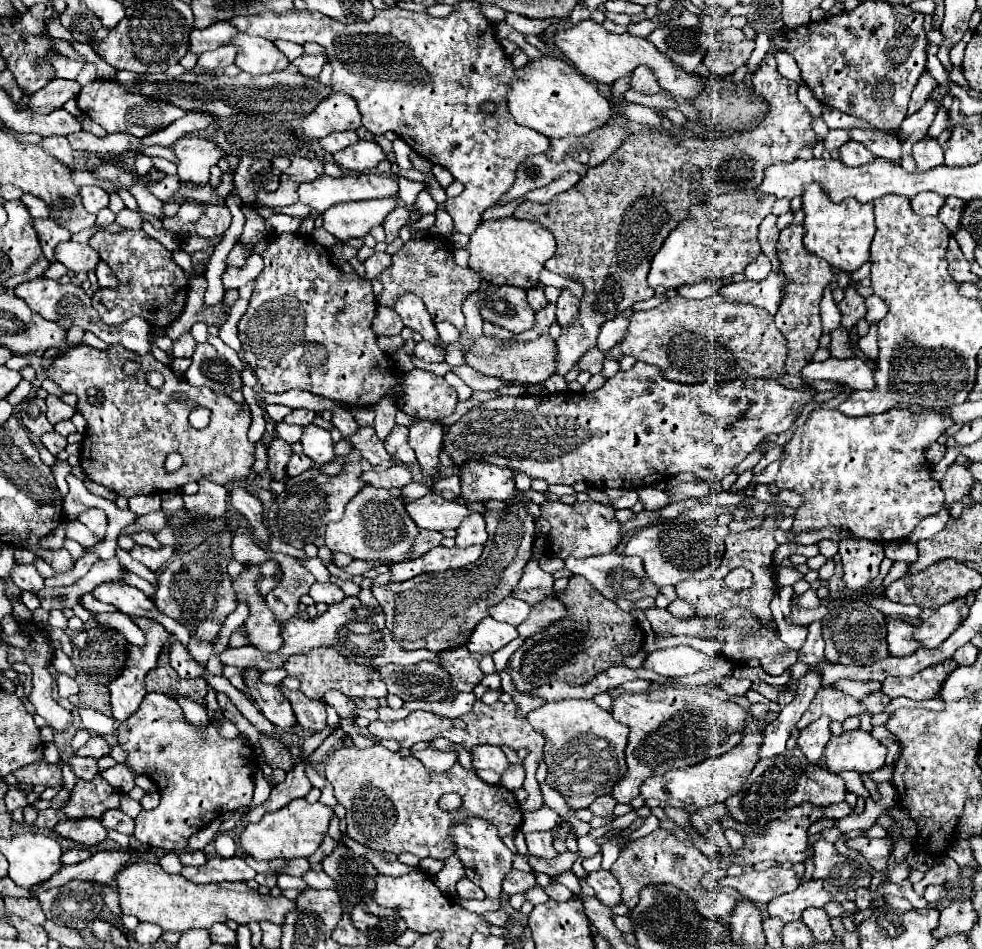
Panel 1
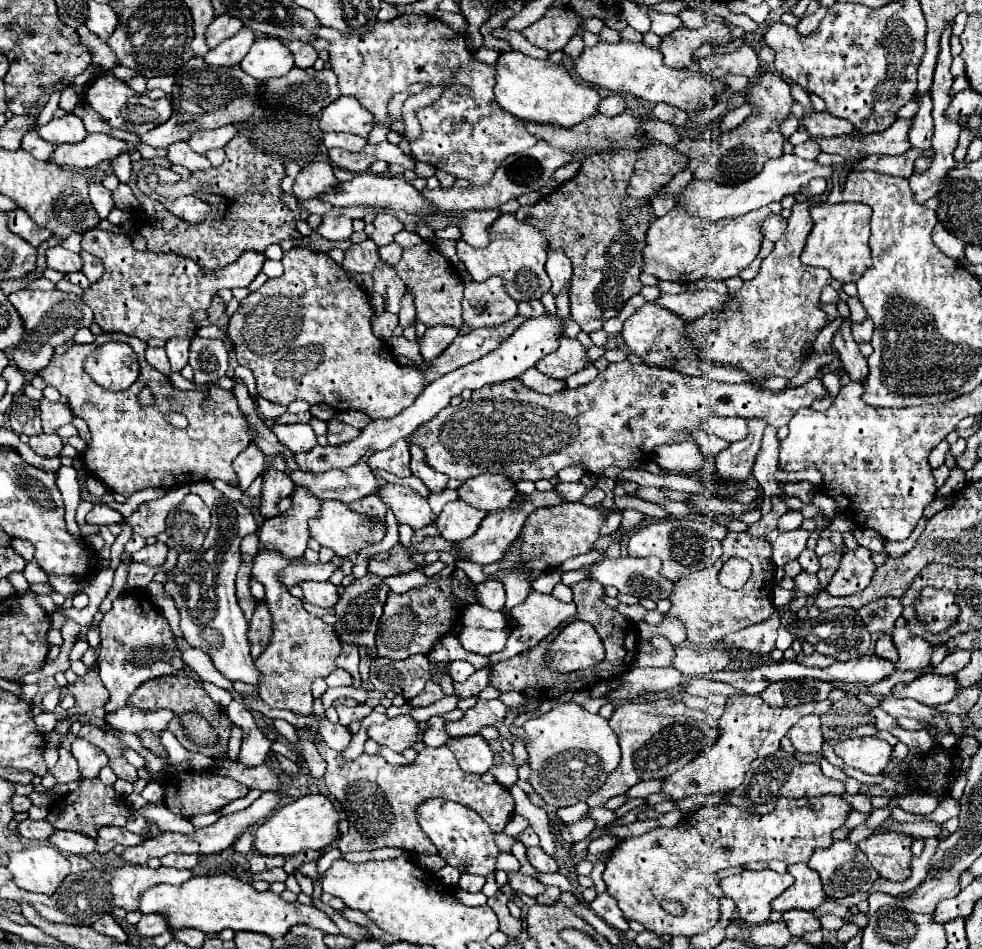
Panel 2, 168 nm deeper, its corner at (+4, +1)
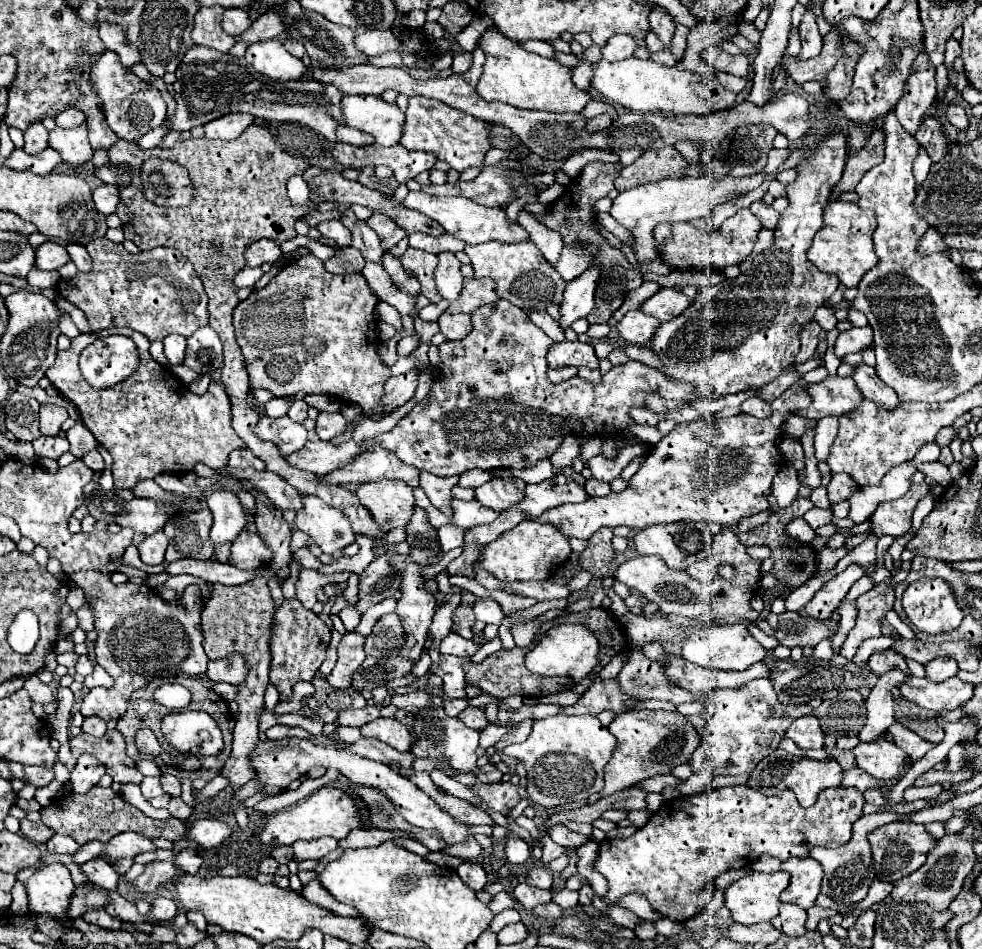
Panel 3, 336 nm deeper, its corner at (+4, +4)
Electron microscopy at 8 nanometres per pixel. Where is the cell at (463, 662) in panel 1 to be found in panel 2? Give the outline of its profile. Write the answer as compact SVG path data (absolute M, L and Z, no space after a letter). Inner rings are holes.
M428 681L428 683L426 683L426 687L424 687L424 691L422 691L420 695L416 695L416 697L408 699L406 703L408 703L408 705L412 705L412 707L424 707L424 705L430 705L430 703L434 703L434 701L442 699L442 697L444 697L442 689L440 689L434 681Z

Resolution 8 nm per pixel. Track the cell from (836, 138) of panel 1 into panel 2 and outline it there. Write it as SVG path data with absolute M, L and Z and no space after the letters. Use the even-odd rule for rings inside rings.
M806 141L806 143L802 143L802 145L796 145L792 153L794 153L794 155L798 155L798 157L816 159L816 157L820 155L820 147L818 147L814 141Z

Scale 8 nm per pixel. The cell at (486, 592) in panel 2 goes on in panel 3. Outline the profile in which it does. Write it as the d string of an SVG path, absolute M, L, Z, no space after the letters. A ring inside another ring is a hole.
M482 596L474 602L474 616L484 624L502 624L504 620L504 612L500 604L490 596Z

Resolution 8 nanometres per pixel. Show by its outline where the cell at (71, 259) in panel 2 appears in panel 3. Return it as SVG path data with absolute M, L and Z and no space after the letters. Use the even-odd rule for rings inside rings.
M44 242L40 248L36 248L36 268L38 270L58 270L66 262L70 262L70 256L56 242Z

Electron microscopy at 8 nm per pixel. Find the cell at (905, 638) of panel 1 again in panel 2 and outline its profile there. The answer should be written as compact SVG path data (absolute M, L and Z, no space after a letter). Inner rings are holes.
M882 635L878 641L876 641L876 651L874 651L878 657L886 659L886 661L892 661L898 659L898 651L894 651L894 643L890 643L890 637L888 635Z

